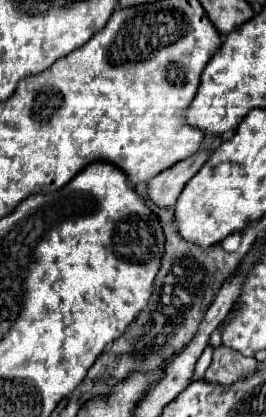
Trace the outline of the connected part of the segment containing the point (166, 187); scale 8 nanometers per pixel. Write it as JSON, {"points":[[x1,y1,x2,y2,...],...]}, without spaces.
{"points":[[198,151,196,155,172,165,172,169,166,169,158,177,148,181,148,199,154,201,158,207,172,209,178,195,186,187,186,183,194,177,194,173,206,163,210,157,210,151]]}

